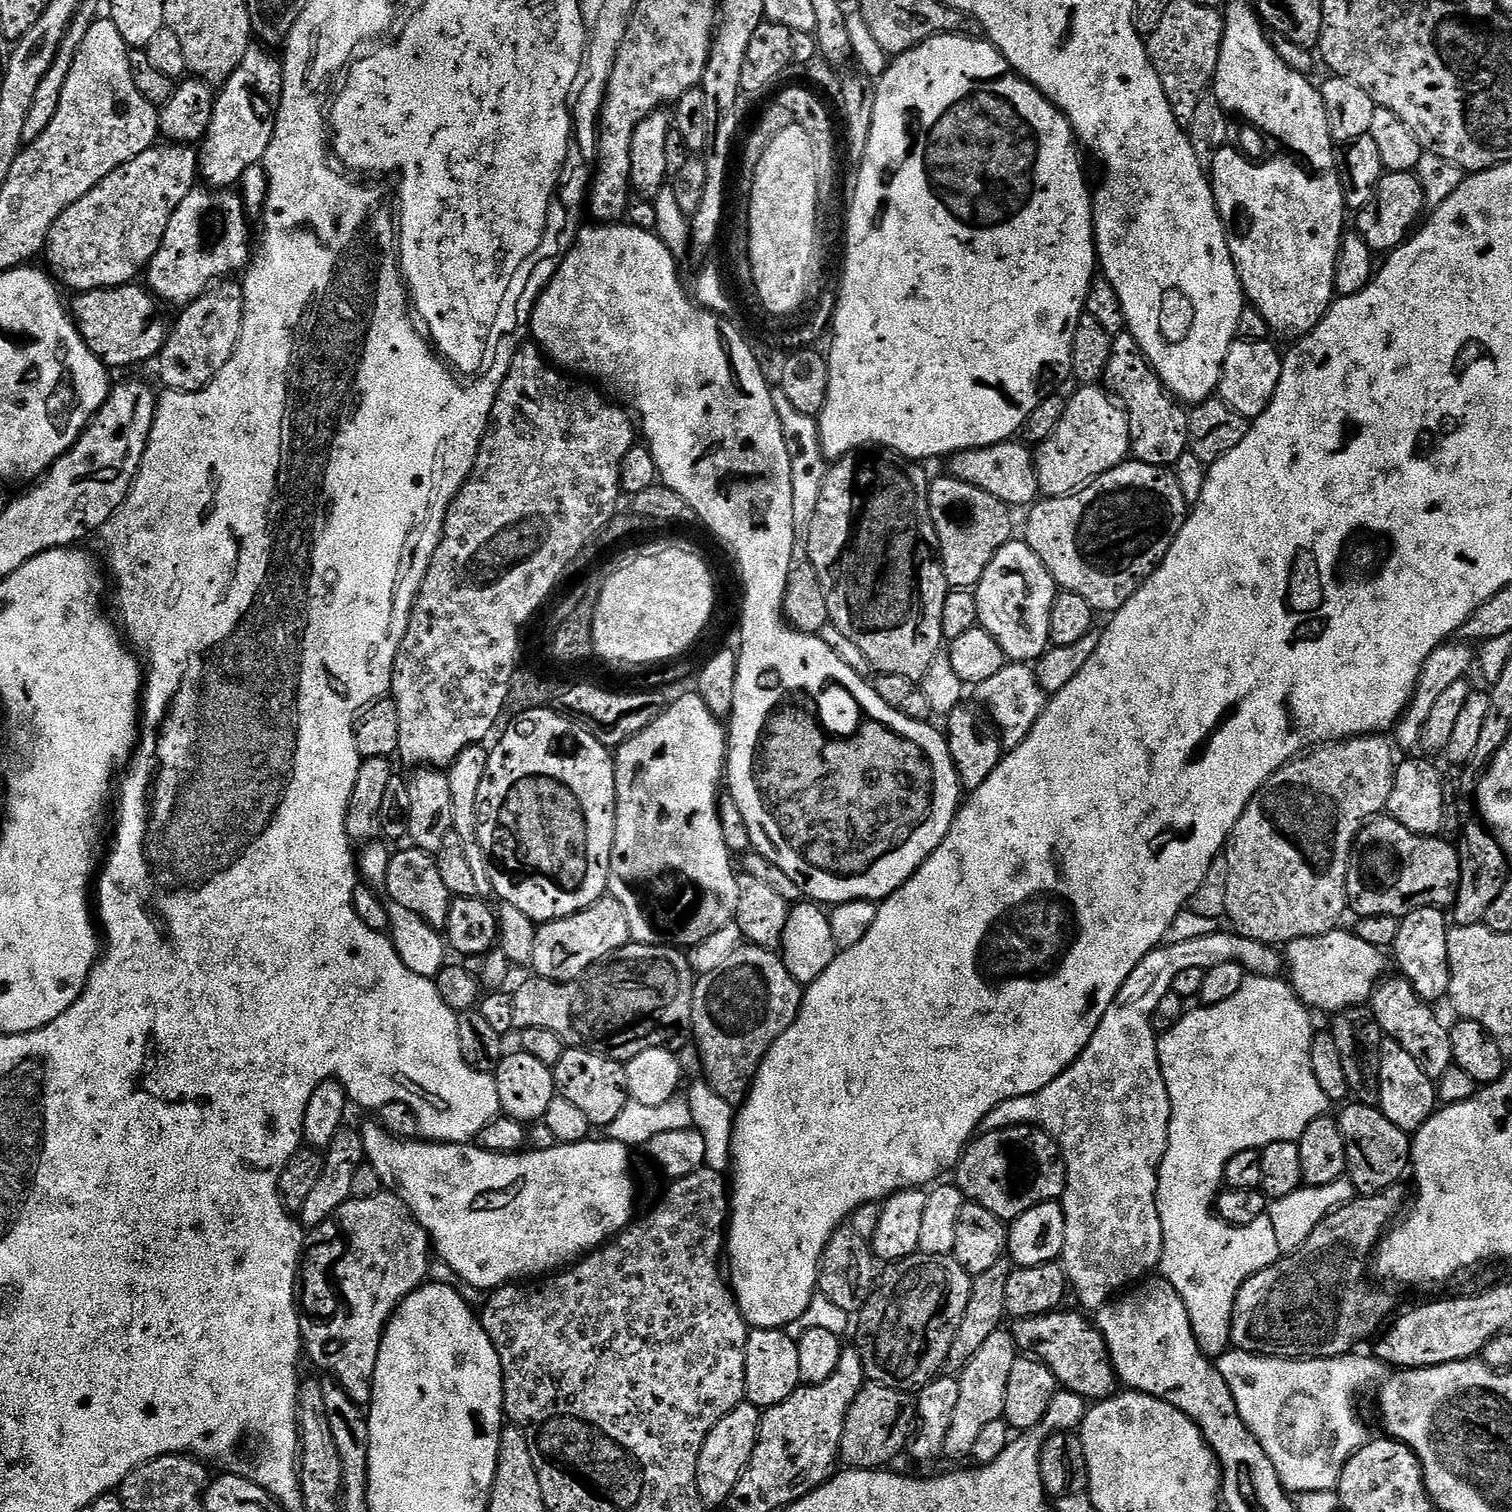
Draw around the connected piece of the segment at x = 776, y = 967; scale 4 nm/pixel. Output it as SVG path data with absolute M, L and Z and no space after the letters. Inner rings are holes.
M744 942L734 949L726 962L710 973L701 975L692 986L692 1040L704 1067L703 1079L713 1088L714 1093L733 1106L743 1104L752 1086L752 1079L760 1068L764 1055L774 1046L774 1042L798 1018L804 988L786 970L784 961L775 951L760 948L757 944Z

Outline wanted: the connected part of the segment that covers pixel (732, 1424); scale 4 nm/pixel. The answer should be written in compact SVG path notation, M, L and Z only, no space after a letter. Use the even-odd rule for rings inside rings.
M747 1402L738 1405L702 1442L702 1450L698 1454L698 1474L696 1475L696 1485L701 1502L705 1509L723 1509L728 1503L730 1494L734 1486L738 1486L738 1478L746 1470L750 1458L754 1454L754 1446L758 1442L758 1430L760 1429L761 1409Z

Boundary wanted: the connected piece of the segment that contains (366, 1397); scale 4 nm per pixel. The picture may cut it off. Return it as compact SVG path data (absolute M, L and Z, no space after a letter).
M382 1190L374 1198L350 1199L326 1222L307 1233L302 1263L298 1269L298 1288L302 1293L302 1312L313 1324L302 1332L302 1348L308 1356L335 1380L351 1400L361 1406L372 1402L372 1379L378 1362L378 1350L384 1327L396 1308L430 1276L428 1231L393 1192Z

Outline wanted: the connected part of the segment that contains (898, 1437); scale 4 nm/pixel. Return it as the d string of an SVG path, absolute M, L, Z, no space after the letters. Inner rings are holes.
M865 1383L864 1389L854 1398L846 1414L846 1422L842 1430L842 1442L840 1443L840 1460L852 1470L880 1470L895 1458L899 1452L903 1453L908 1447L908 1441L914 1431L915 1423L914 1400L909 1393L890 1390L881 1384Z

